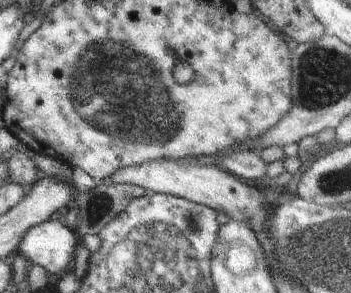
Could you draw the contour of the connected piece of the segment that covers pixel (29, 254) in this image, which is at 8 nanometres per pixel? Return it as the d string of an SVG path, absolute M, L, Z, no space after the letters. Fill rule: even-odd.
M53 219L45 221L23 235L17 249L26 260L43 267L48 274L61 276L75 259L77 237L67 226Z

